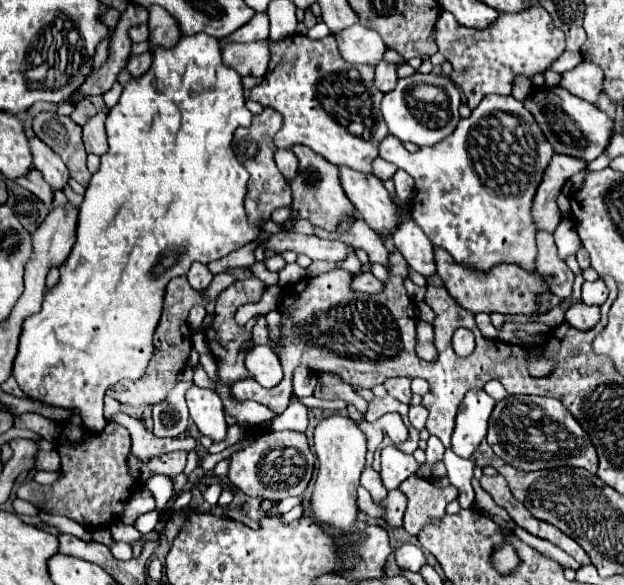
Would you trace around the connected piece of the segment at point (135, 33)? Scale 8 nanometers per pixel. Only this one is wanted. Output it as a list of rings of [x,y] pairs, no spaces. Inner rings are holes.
[[[142,23],[142,25],[134,25],[130,31],[128,31],[128,37],[132,43],[140,43],[140,41],[146,41],[148,39],[148,25]]]

